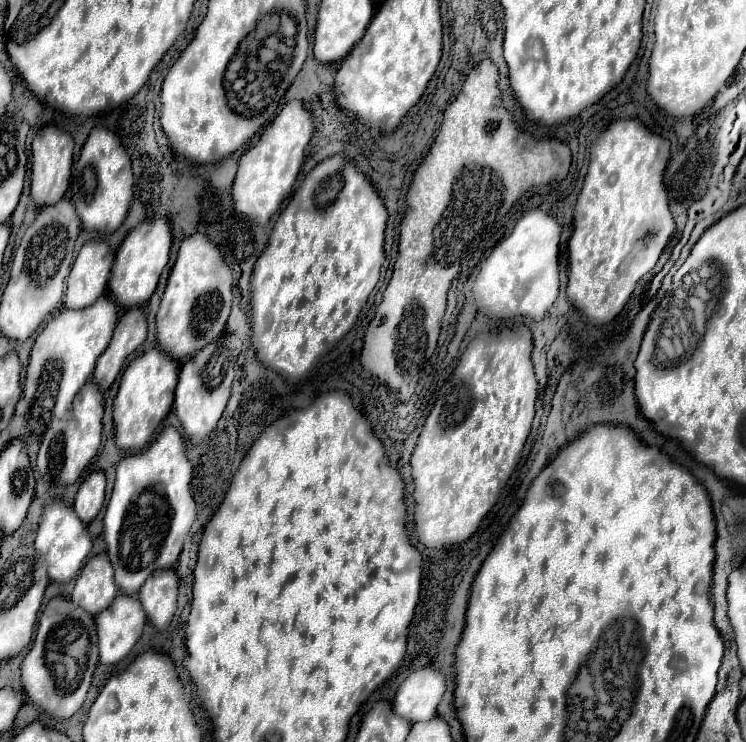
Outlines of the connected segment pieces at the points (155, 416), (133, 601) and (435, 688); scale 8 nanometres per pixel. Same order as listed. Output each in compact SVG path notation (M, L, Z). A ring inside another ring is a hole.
M160 347L146 351L128 363L122 373L120 389L114 399L114 431L120 449L142 449L154 435L160 421L170 413L174 389L178 381L178 365Z
M120 593L106 611L96 615L96 633L100 663L114 665L122 661L142 635L146 615L136 595Z
M426 665L416 669L398 687L394 697L394 713L410 723L432 719L444 691L446 679L436 667Z

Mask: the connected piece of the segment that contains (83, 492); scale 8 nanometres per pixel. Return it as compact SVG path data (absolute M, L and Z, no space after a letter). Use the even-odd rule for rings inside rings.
M94 471L86 477L86 481L80 485L76 493L76 499L74 499L76 515L84 523L90 523L102 509L104 497L106 497L106 477L102 471Z

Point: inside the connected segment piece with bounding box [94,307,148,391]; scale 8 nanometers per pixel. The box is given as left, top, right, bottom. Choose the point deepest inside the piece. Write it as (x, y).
(130, 332)

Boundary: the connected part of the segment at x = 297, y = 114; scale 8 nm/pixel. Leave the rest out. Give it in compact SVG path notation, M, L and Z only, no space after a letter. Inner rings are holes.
M288 101L276 119L262 131L260 139L248 149L238 163L238 173L232 185L232 199L240 213L250 215L256 223L264 225L280 209L286 195L290 195L294 181L304 163L304 151L314 133L312 113L302 101Z

